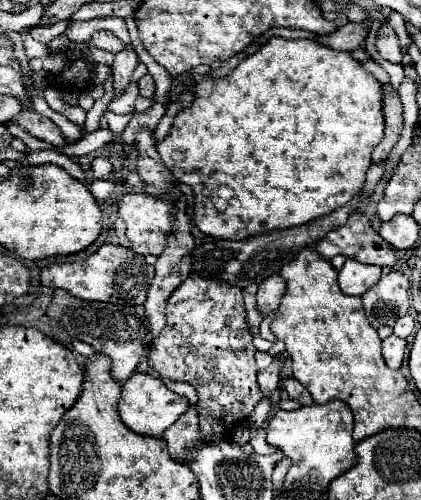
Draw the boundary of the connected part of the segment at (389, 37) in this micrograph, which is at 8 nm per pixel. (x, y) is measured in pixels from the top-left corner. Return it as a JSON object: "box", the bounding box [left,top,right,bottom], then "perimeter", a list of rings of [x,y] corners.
{"box":[375,23,403,63],"perimeter":[[[383,23],[381,29],[379,29],[379,35],[377,35],[377,43],[375,43],[379,55],[391,63],[401,63],[403,59],[403,53],[401,53],[401,45],[399,45],[399,39],[397,39],[397,33],[395,29],[389,25],[389,23]]]}

